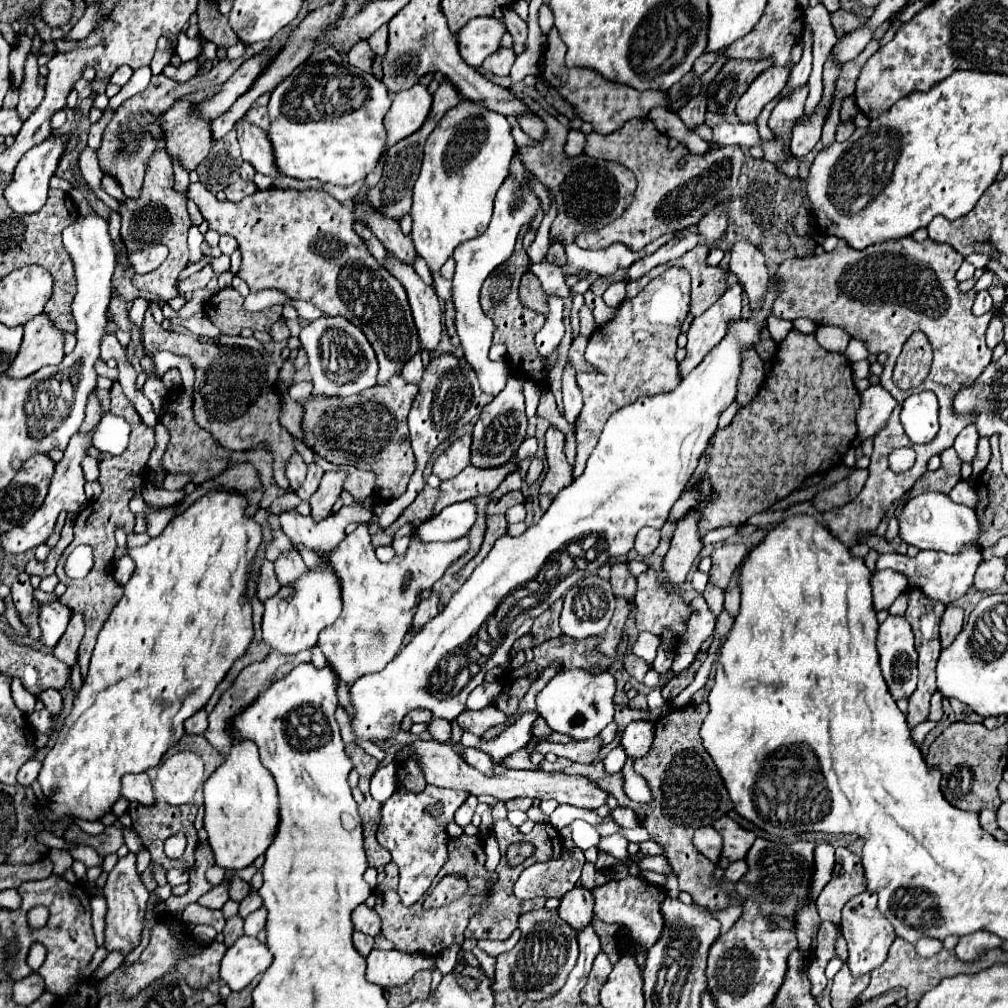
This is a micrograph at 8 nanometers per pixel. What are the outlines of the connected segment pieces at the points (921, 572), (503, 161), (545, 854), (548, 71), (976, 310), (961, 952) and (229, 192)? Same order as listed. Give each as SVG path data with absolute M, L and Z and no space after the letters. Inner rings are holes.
M966 546L955 555L945 555L941 551L919 551L917 557L899 555L899 553L885 553L879 555L879 569L893 569L907 577L911 589L919 589L925 597L941 601L949 605L951 601L963 597L973 587L973 575L981 563L981 551L974 546Z
M463 101L427 137L421 173L413 187L411 241L417 255L427 261L436 293L444 301L452 300L452 281L445 280L439 271L457 245L479 237L487 229L495 193L509 175L515 149L511 125L503 115L479 111L473 103Z
M537 823L533 827L533 831L529 833L527 841L531 841L535 845L535 853L531 859L527 859L527 867L537 861L557 859L561 855L561 843L559 843L557 829L553 829L549 823L545 823L545 825Z
M551 29L551 33L547 35L547 51L543 57L543 79L547 79L559 91L559 95L575 109L575 117L593 125L595 133L609 135L613 131L619 131L629 119L647 117L653 107L667 105L667 97L663 91L637 91L629 85L607 81L593 69L567 69L565 51L567 47L563 47L559 33Z
M979 291L977 297L975 297L975 303L973 303L973 315L983 315L987 311L993 309L993 299L987 291Z
M975 931L971 935L965 935L959 939L957 947L955 947L955 955L963 961L971 961L977 959L979 955L985 955L987 951L991 951L993 947L999 947L1001 939L989 931Z
M235 181L231 187L227 187L225 189L225 195L227 195L227 199L229 201L233 201L233 203L237 203L237 201L241 201L243 197L247 197L247 195L251 195L251 193L255 193L257 191L257 187L255 187L255 183L253 181Z

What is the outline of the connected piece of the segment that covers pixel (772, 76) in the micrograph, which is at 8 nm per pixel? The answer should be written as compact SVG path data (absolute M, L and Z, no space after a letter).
M769 67L765 69L747 89L747 93L741 95L741 99L737 101L735 113L739 117L741 123L753 123L759 113L763 111L763 107L773 101L781 89L785 87L789 77L789 69L783 67Z

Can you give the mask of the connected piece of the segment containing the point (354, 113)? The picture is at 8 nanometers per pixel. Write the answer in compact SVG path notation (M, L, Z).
M315 49L269 99L269 131L275 167L293 179L319 179L321 183L353 185L367 177L381 153L387 149L383 127L385 111L391 107L387 87L373 75L359 71L335 49Z

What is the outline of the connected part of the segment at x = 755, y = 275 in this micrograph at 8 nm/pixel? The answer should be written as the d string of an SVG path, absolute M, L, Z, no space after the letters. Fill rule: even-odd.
M747 241L735 243L735 247L731 249L729 271L743 285L751 311L759 311L765 299L767 281L769 281L763 253Z

